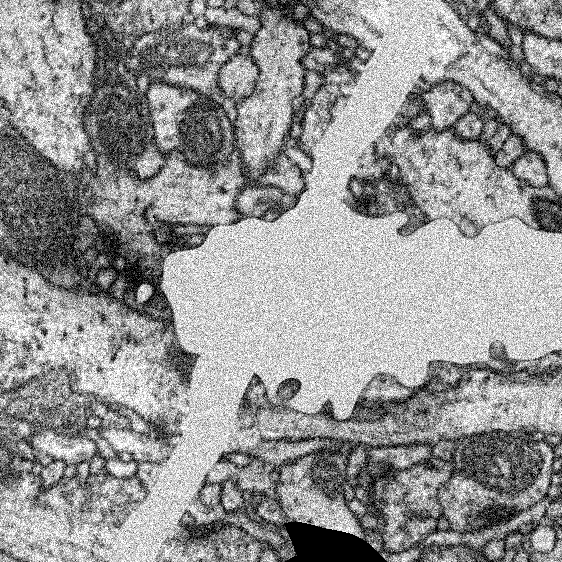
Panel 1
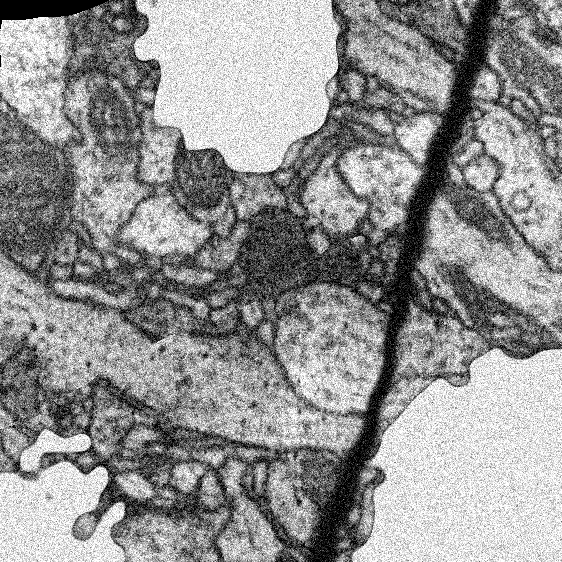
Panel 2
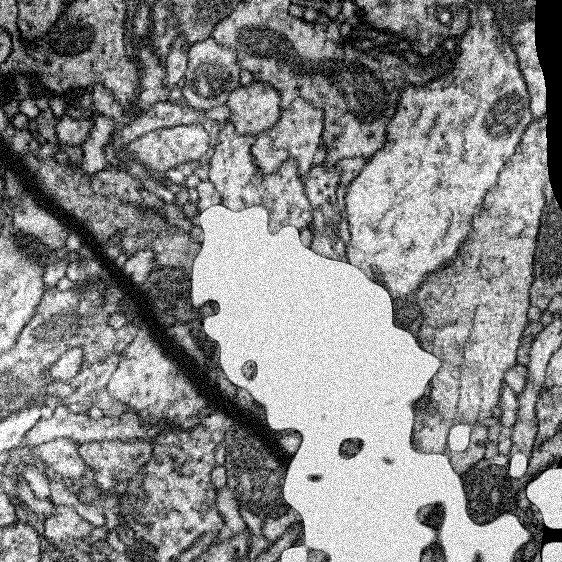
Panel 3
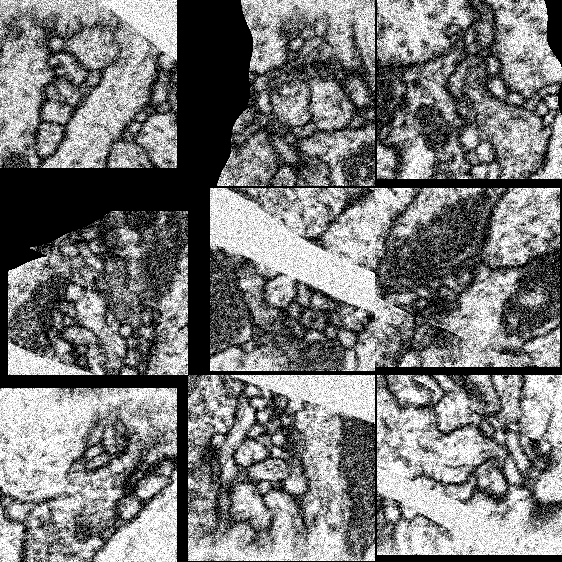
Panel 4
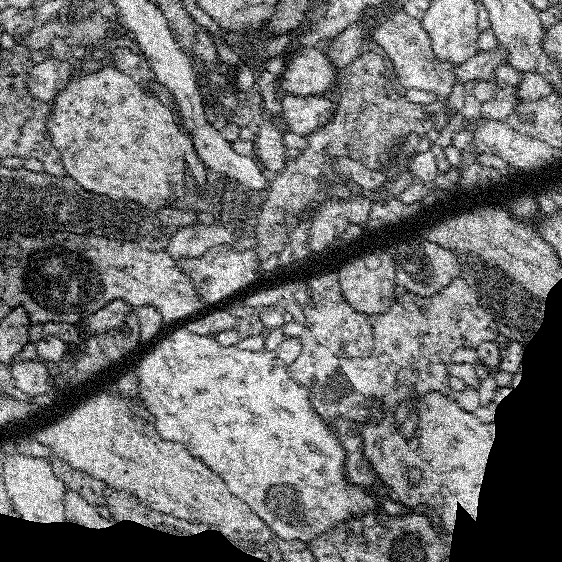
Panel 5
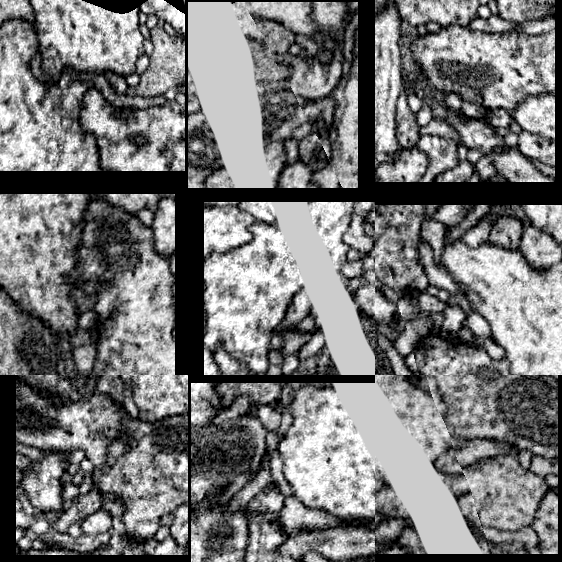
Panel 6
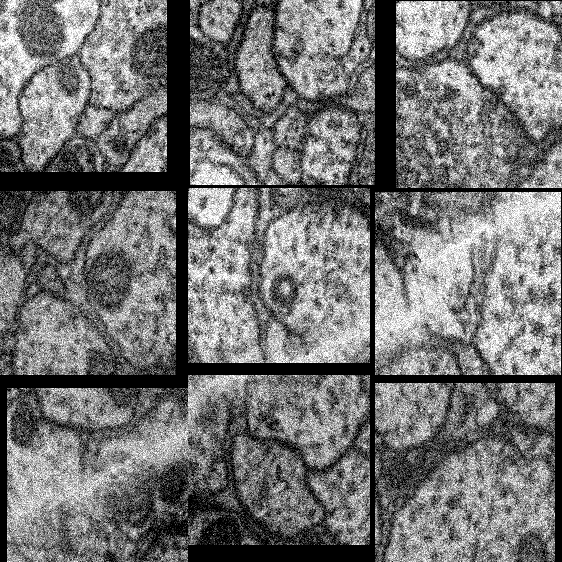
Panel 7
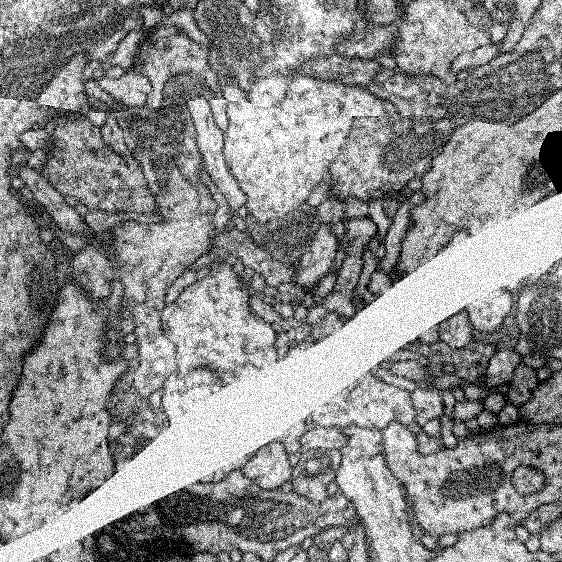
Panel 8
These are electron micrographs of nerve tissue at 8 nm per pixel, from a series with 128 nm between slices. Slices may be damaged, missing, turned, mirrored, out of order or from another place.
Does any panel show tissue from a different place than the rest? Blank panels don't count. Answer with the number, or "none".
7

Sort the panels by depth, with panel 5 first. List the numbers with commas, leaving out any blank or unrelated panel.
5, 3, 8, 6, 4, 1, 2

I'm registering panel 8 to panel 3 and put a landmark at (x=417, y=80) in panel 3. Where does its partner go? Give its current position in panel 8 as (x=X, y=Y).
(x=96, y=480)

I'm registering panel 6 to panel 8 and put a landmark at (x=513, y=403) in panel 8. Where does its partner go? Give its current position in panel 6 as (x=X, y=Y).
(x=521, y=138)

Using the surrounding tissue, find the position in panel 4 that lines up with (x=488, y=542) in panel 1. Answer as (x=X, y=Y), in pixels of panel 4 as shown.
(x=283, y=177)

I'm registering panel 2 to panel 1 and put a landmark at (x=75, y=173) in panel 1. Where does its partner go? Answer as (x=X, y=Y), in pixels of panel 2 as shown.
(x=71, y=174)

